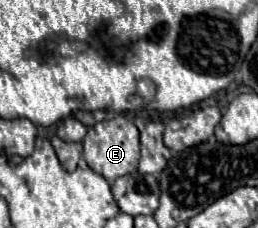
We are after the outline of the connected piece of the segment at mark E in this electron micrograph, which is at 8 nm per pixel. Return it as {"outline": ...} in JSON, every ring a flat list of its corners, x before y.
{"outline":[[123,115,89,127,87,135,83,139,83,159,95,173,103,175,109,181,137,171,137,163,139,163,139,131,137,131,137,127]]}

